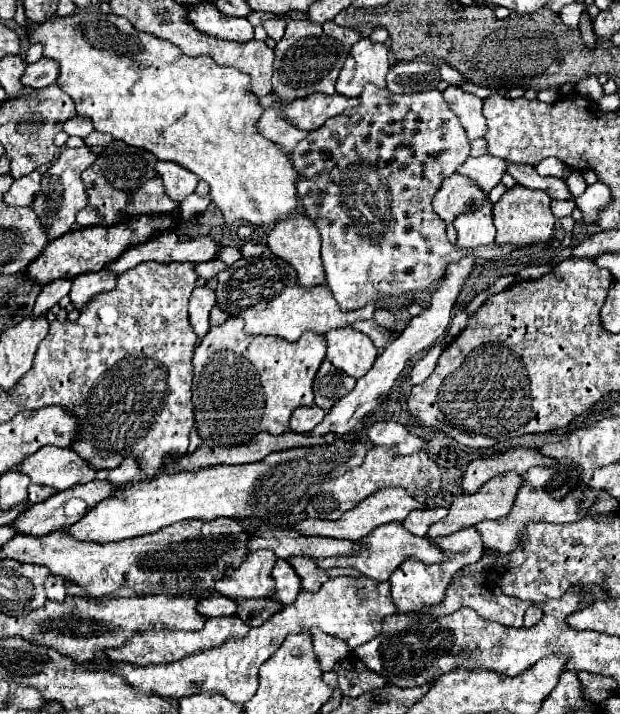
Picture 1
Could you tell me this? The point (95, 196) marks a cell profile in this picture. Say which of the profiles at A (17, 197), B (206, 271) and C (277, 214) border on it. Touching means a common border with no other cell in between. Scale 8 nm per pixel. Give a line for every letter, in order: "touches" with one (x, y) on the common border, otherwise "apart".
A: apart
B: apart
C: touches (137, 147)

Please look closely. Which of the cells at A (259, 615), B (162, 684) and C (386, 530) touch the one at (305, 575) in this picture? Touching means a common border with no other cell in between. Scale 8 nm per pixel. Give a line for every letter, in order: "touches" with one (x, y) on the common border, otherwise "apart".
A: apart
B: touches (330, 579)
C: touches (339, 566)

